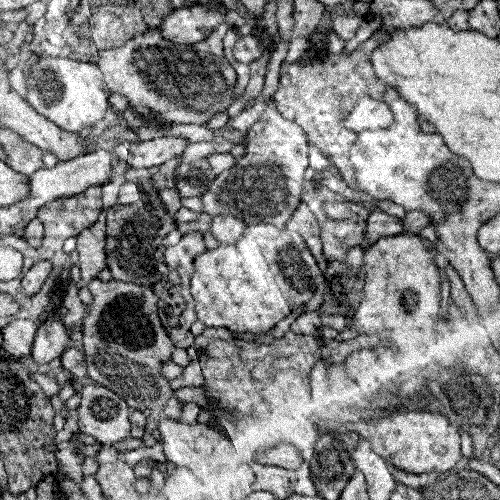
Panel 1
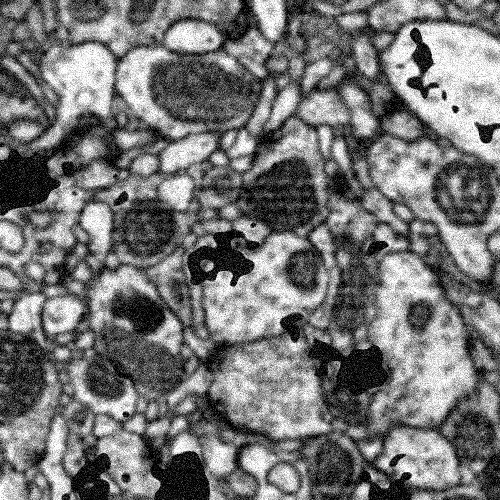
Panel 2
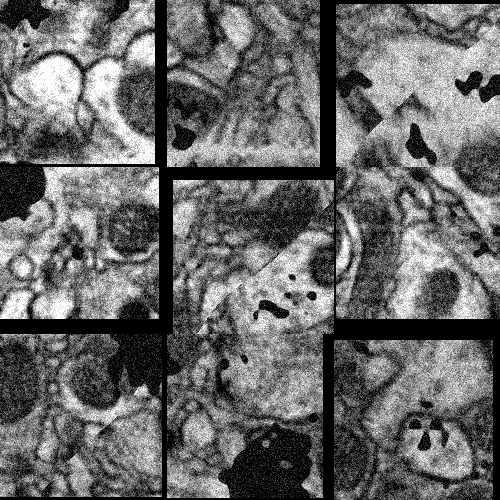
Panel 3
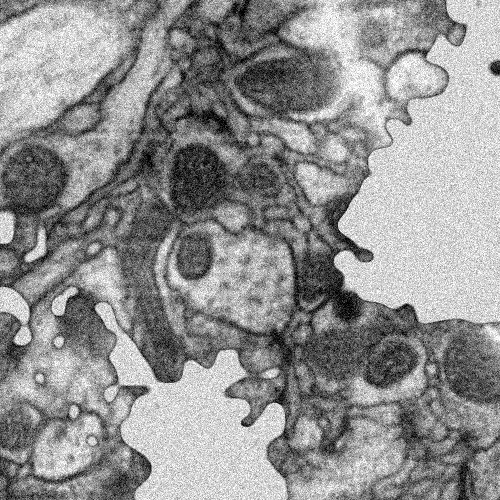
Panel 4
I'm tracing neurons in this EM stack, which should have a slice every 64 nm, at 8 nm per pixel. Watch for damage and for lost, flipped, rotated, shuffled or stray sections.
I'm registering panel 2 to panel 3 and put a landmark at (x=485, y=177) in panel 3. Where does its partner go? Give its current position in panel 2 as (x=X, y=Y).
(x=461, y=208)

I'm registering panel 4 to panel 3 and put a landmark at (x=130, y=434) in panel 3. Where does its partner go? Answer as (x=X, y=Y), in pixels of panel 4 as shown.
(x=379, y=443)

